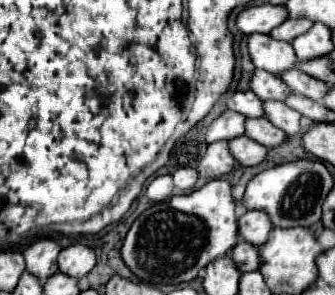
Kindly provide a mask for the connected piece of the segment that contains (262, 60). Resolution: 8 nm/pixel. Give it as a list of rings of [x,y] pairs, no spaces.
[[[254,33],[248,37],[248,55],[256,69],[268,73],[282,73],[294,67],[294,49],[286,41],[274,41],[270,35]]]

